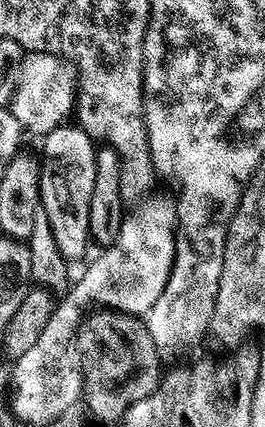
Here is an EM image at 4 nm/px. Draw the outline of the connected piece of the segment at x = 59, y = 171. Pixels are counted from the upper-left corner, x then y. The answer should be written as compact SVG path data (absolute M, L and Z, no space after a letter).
M76 123L59 125L54 131L43 134L44 159L39 162L39 204L46 213L50 229L54 233L54 240L58 251L68 263L78 260L90 246L88 228L90 227L90 194L94 191L94 167L96 166L97 146L88 132Z

